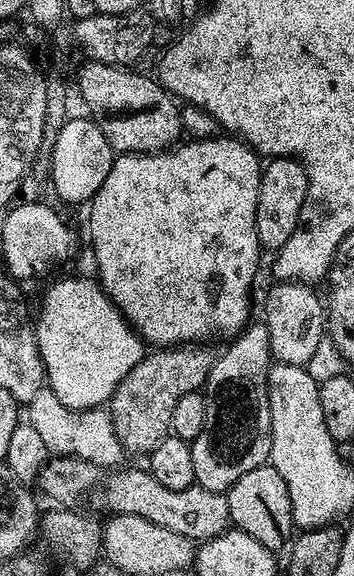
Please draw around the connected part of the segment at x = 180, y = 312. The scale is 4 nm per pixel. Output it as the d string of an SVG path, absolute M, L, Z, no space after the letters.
M234 136L183 140L174 148L161 150L158 154L119 154L116 157L113 168L109 168L109 176L105 176L105 184L101 184L101 188L89 203L91 250L95 253L95 266L99 269L99 285L127 318L127 323L139 333L144 343L154 344L159 348L166 348L172 344L203 344L208 341L206 338L230 339L248 325L252 317L251 285L255 282L255 273L259 270L259 254L261 255L261 247L257 240L257 192L262 175L260 155L242 138Z

